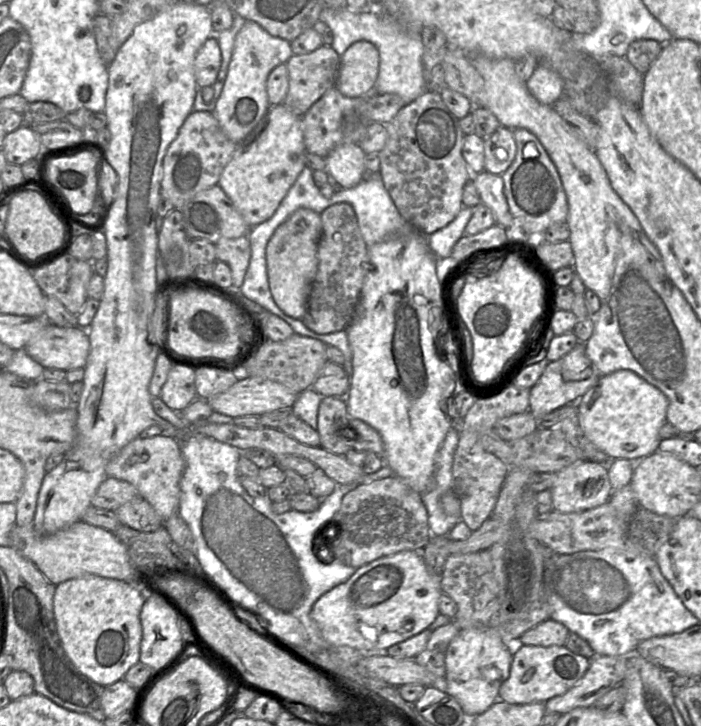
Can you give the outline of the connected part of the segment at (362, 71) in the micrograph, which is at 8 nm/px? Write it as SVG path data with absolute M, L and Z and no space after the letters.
M358 41L341 56L336 78L339 92L349 98L369 95L379 73L380 57L374 44Z

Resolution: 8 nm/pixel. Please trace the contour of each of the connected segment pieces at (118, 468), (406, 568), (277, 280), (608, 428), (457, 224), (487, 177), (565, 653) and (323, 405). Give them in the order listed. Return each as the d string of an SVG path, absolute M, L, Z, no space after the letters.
M157 435L145 439L137 437L129 442L109 461L105 470L108 477L132 484L165 521L172 514L178 513L180 480L184 469L180 442L171 436Z
M402 551L361 566L346 582L322 595L314 604L310 618L317 624L325 641L353 649L387 650L427 629L439 612L441 575L428 569L419 551Z
M300 208L280 224L266 246L269 288L278 307L295 319L302 319L307 310L311 284L318 269L317 249L322 234L321 216Z
M617 370L600 376L577 401L578 419L585 436L610 459L634 460L634 468L644 457L657 451L659 430L666 421L667 397L631 370Z
M462 207L458 215L445 227L427 236L427 242L437 258L451 255L456 242L464 235L464 230L476 207Z
M482 171L473 175L471 181L478 192L481 203L492 211L496 224L504 229L514 227L515 221L504 195L504 183L501 175Z
M521 646L513 656L509 677L501 684L498 698L510 704L546 702L564 694L584 676L590 659L573 653L565 646Z
M323 397L318 410L317 432L320 446L342 456L345 456L349 449L353 449L340 436L340 430L347 425L349 419L345 397Z

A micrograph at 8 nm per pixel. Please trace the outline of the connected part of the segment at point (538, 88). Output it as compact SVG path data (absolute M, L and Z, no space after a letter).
M538 64L526 86L531 95L544 105L552 105L564 95L564 80L546 64Z

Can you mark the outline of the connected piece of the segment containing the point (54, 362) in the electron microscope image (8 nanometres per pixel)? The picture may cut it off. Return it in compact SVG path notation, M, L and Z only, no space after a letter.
M49 323L29 340L24 349L44 368L68 372L85 367L90 341L87 329L79 326L62 328Z

